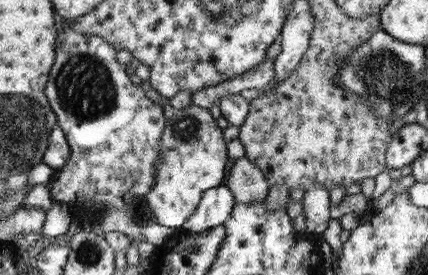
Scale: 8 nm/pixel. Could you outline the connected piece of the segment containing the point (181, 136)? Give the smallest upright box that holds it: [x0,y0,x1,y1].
[145,104,227,229]

